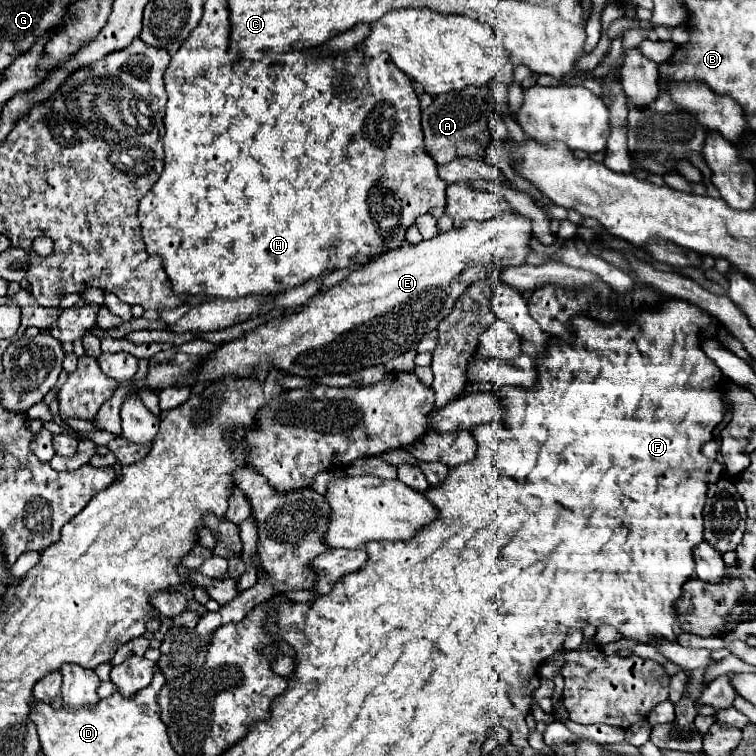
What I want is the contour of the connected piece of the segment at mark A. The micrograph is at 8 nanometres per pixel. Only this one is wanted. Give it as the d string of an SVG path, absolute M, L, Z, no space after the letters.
M465 87L461 91L437 95L433 103L421 113L425 145L433 155L435 163L449 163L457 157L481 159L489 145L489 117L495 111L495 99L491 89L485 87Z

